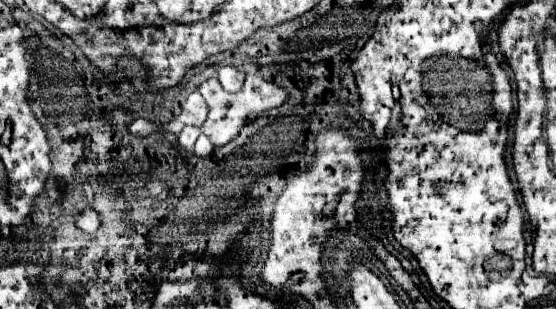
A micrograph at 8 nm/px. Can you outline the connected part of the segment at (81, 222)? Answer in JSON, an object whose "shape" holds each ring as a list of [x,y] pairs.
{"shape":[[[91,207],[83,209],[81,215],[77,217],[77,227],[81,231],[85,231],[85,233],[95,233],[97,227],[99,227],[99,213],[95,209],[91,209]]]}

